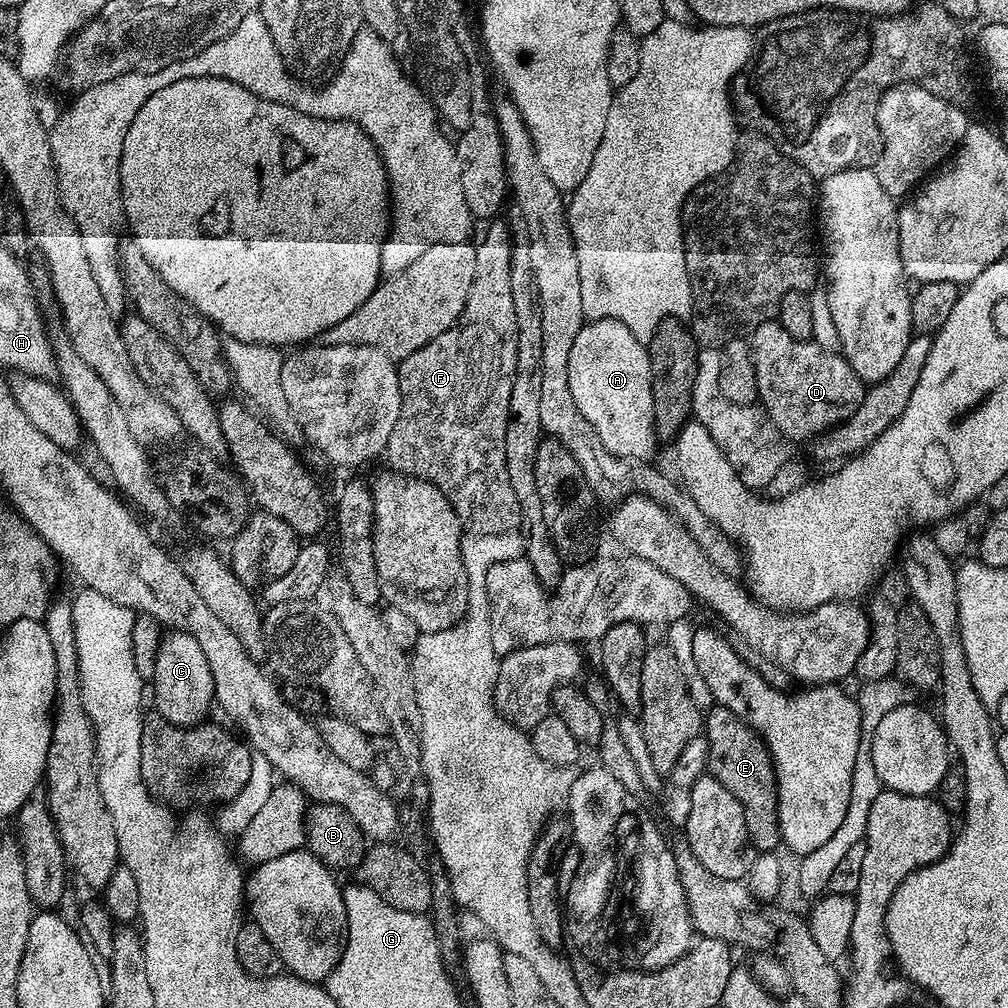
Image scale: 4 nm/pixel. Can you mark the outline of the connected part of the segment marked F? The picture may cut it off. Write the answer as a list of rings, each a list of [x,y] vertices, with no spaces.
[[[497,218],[487,225],[484,232],[484,241],[475,245],[476,266],[474,270],[474,282],[470,286],[470,294],[466,298],[464,312],[457,323],[450,330],[438,334],[426,346],[414,350],[404,360],[399,361],[400,393],[402,394],[402,406],[398,410],[398,422],[394,422],[394,430],[388,439],[386,457],[387,467],[393,472],[405,476],[417,476],[420,480],[428,480],[451,502],[452,508],[458,514],[461,525],[467,526],[472,532],[482,534],[502,534],[503,532],[516,532],[520,526],[520,503],[514,498],[514,486],[510,486],[510,474],[506,474],[506,422],[510,414],[510,390],[514,387],[514,376],[518,366],[518,338],[516,330],[516,315],[514,314],[514,298],[510,290],[510,258],[512,257],[512,233],[507,223]]]

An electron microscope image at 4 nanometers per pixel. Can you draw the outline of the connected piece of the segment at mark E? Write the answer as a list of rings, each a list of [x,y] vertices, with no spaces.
[[[719,706],[707,713],[702,732],[708,737],[708,772],[722,782],[734,798],[738,798],[742,818],[746,818],[746,834],[753,849],[760,854],[776,852],[782,844],[778,826],[778,786],[776,768],[772,765],[772,755],[764,745],[764,739],[747,722]]]

